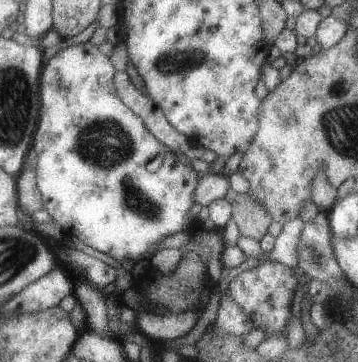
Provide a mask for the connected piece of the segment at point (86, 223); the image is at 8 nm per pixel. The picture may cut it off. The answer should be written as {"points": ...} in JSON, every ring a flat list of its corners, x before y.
{"points":[[89,39,83,44,73,44,67,48,59,49,49,60,45,60,40,70,39,96,40,96,40,115,38,125,33,133,31,149,35,151,37,162,35,164,35,178,37,190,43,198,43,209,47,211,50,218,61,228,63,233,74,236,86,246,94,248,104,254,109,254,119,263,125,261,137,262,147,260,143,254,151,256,157,251,157,242,176,232,185,232,194,220,189,220,189,210,195,203,195,194,199,176,197,172,185,164,182,164,175,154,166,146,163,146,153,134,146,128,141,118,133,114,125,104,117,98,115,87,113,86,113,76,115,69,111,65,108,56,101,54,96,46,93,46]]}

